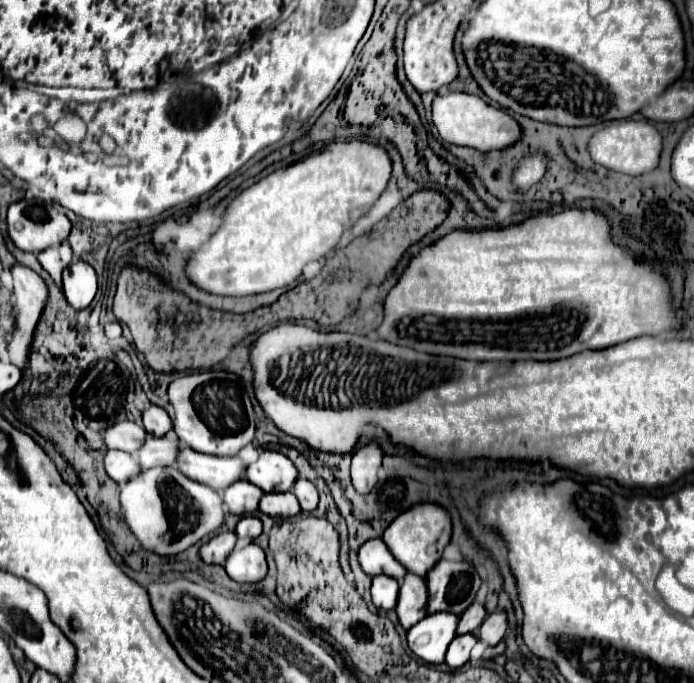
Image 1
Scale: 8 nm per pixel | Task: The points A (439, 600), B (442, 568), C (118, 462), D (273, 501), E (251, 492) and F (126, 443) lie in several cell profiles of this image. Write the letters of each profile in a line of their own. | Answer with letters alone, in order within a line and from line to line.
A B
C
D
E
F

